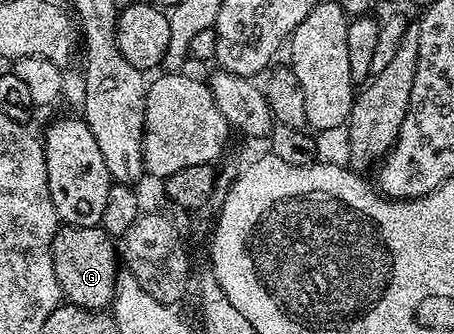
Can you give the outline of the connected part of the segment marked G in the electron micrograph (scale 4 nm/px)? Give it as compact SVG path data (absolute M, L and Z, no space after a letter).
M62 225L58 229L51 244L51 264L66 303L98 312L112 303L119 273L119 250L113 242L114 239L102 225Z

